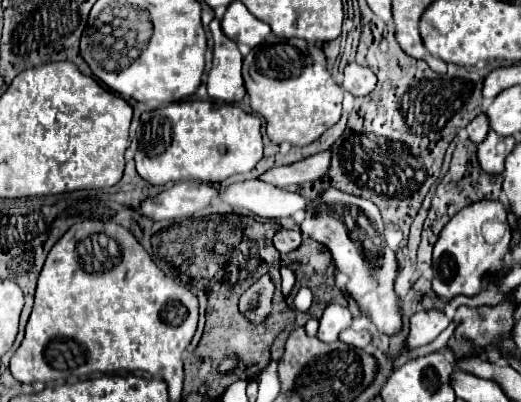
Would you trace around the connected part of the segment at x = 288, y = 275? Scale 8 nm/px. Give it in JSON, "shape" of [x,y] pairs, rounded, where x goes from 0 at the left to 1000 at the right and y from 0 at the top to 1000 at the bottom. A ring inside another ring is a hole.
{"shape":[[[539,662],[537,679],[541,692],[539,699],[541,731],[545,734],[547,741],[551,741],[557,734],[566,709],[566,699],[568,699],[566,684],[562,674],[549,662]]]}

